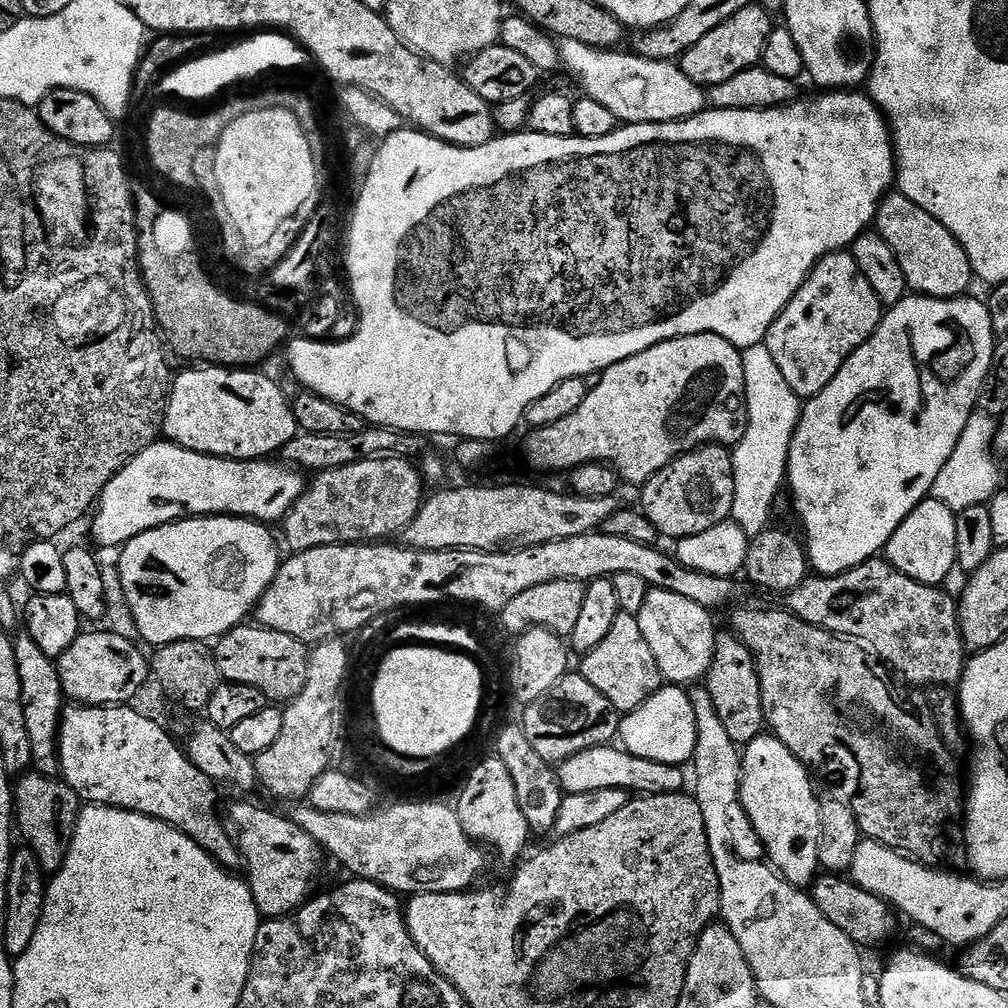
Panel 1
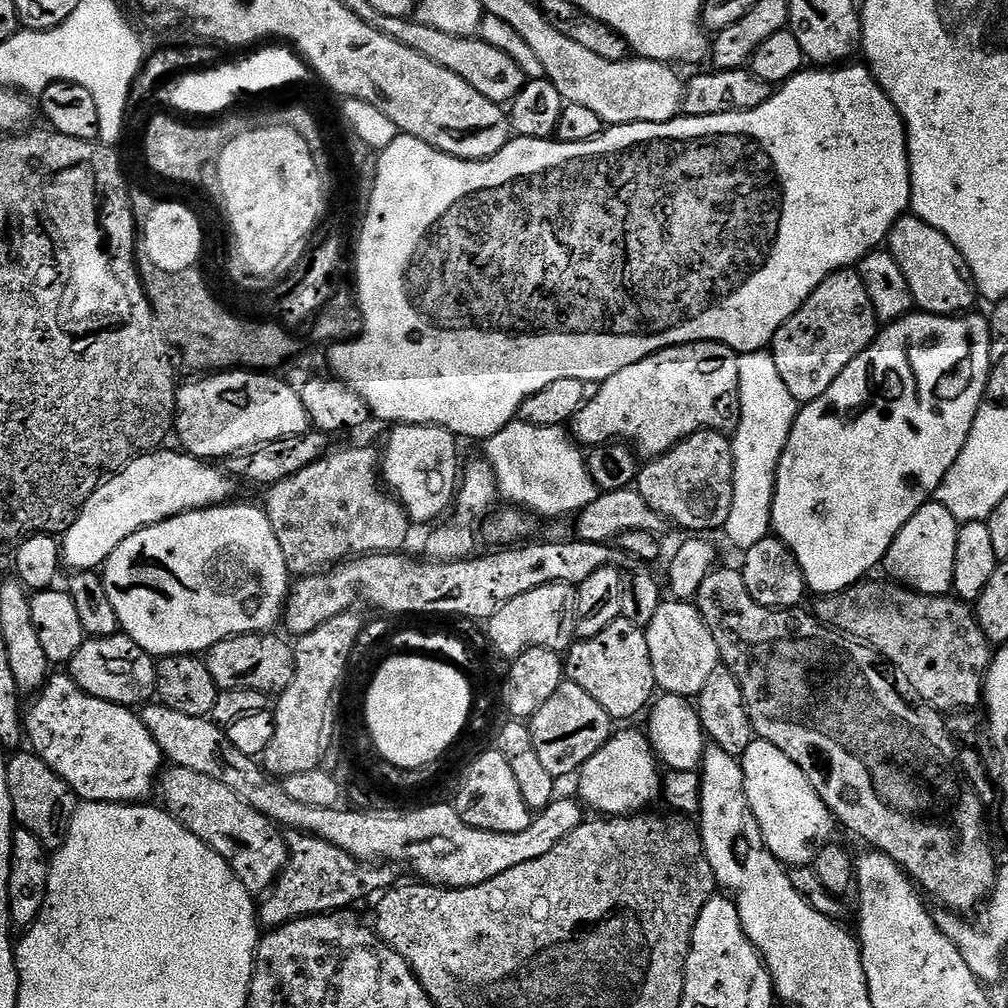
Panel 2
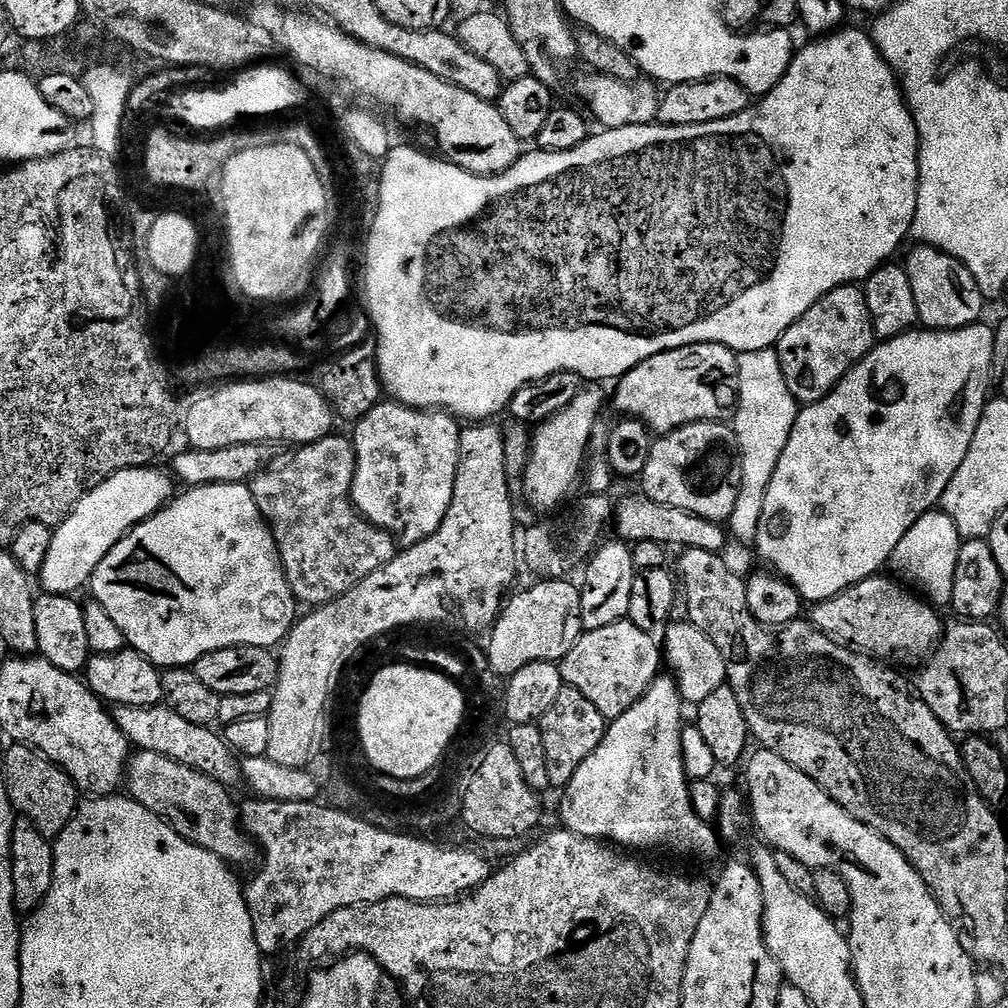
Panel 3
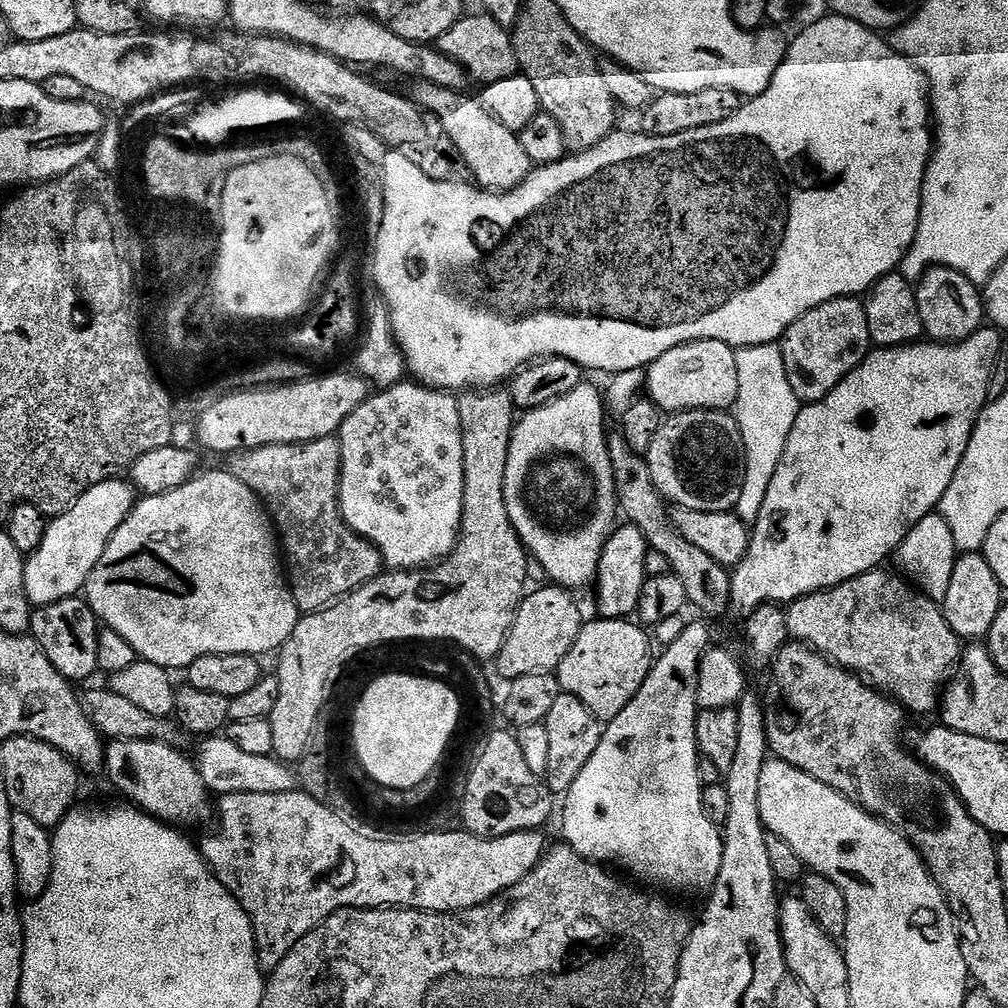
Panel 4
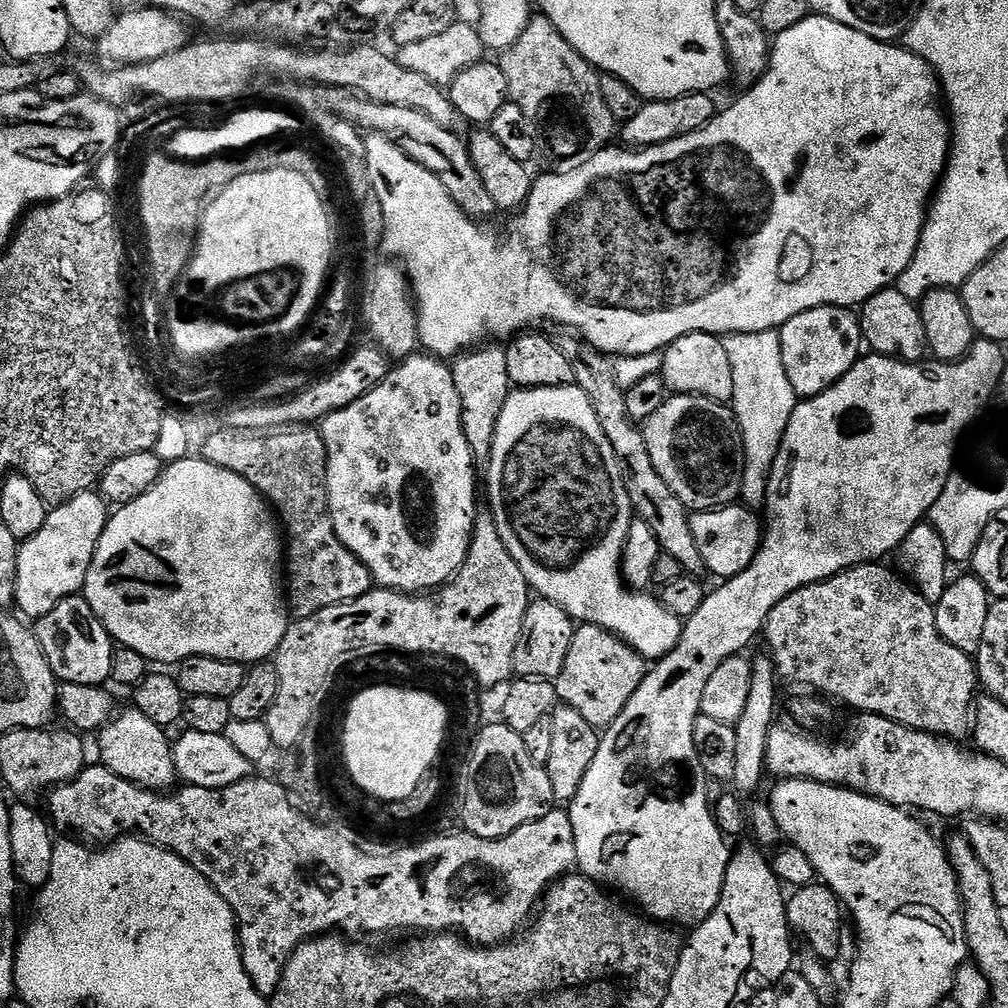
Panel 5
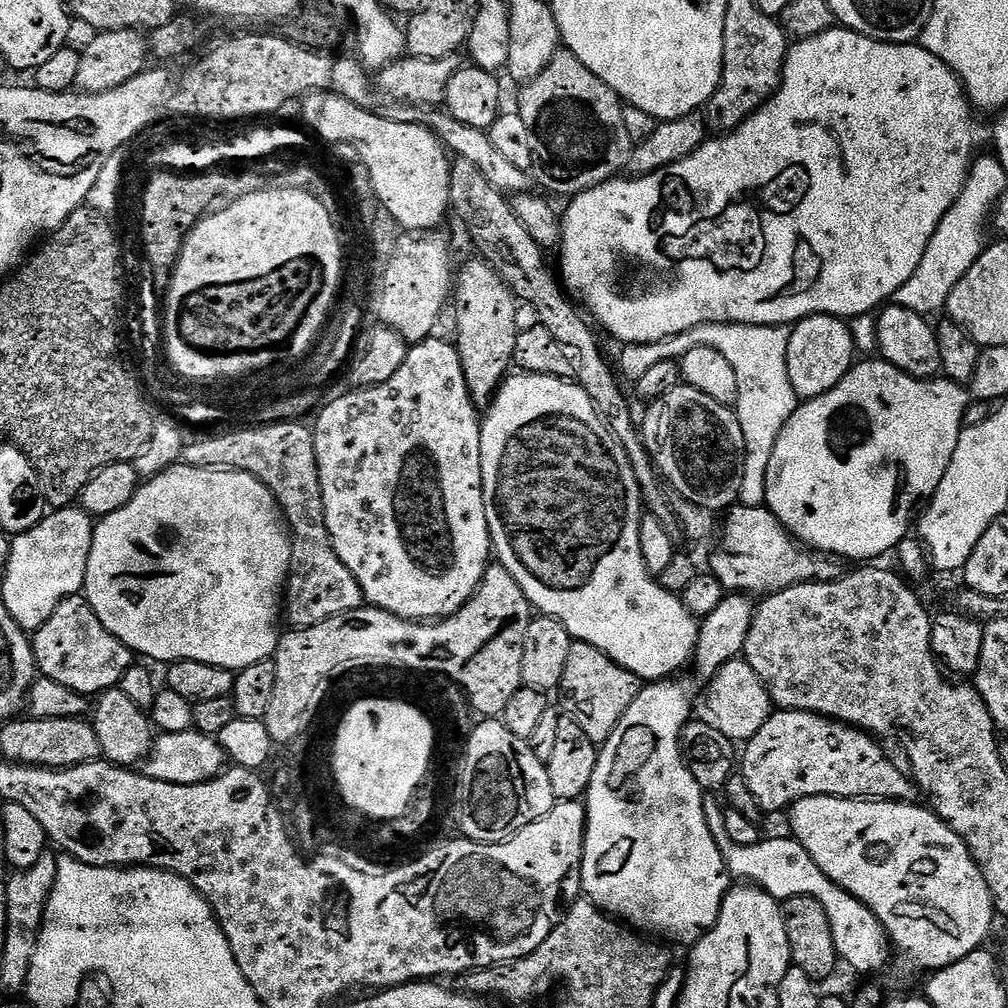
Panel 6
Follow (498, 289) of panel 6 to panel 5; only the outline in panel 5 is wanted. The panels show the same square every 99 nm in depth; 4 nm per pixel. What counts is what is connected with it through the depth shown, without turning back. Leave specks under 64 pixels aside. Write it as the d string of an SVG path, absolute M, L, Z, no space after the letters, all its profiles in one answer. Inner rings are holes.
M477 347L462 354L451 365L454 386L458 386L458 398L462 402L462 424L466 434L466 442L470 442L470 450L477 465L487 465L492 456L492 447L496 438L498 420L506 406L513 384L506 374L506 351L503 347Z

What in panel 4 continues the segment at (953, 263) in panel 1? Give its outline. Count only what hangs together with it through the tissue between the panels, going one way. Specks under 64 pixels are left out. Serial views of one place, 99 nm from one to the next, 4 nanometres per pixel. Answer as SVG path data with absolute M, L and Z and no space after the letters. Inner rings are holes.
M932 268L915 285L918 298L918 314L922 314L922 326L924 336L929 341L941 344L957 344L959 340L965 340L973 336L985 323L984 298L981 289L970 278L958 274L958 270L949 268Z

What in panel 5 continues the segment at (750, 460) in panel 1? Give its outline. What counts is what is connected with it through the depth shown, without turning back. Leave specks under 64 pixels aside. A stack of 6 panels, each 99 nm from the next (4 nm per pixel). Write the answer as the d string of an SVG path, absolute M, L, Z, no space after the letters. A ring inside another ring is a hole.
M779 331L751 332L750 334L735 332L733 336L723 337L723 341L726 354L730 358L730 366L734 370L734 394L730 401L730 407L736 414L736 420L740 423L740 433L744 439L744 477L742 478L740 495L747 507L760 510L764 508L764 500L768 497L768 475L772 473L780 443L786 434L786 426L794 414L798 400L792 394L780 396L782 365L780 363Z

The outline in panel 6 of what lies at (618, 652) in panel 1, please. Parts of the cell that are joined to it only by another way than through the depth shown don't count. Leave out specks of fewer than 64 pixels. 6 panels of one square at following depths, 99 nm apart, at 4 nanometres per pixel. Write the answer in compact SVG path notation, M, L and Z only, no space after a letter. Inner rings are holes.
M574 642L570 646L570 654L566 657L566 670L562 674L562 682L558 696L564 699L563 711L582 726L582 731L598 746L602 746L614 734L618 722L622 722L622 714L630 710L630 702L638 698L642 681L630 670L626 670L618 662L614 662L602 650L589 644Z

